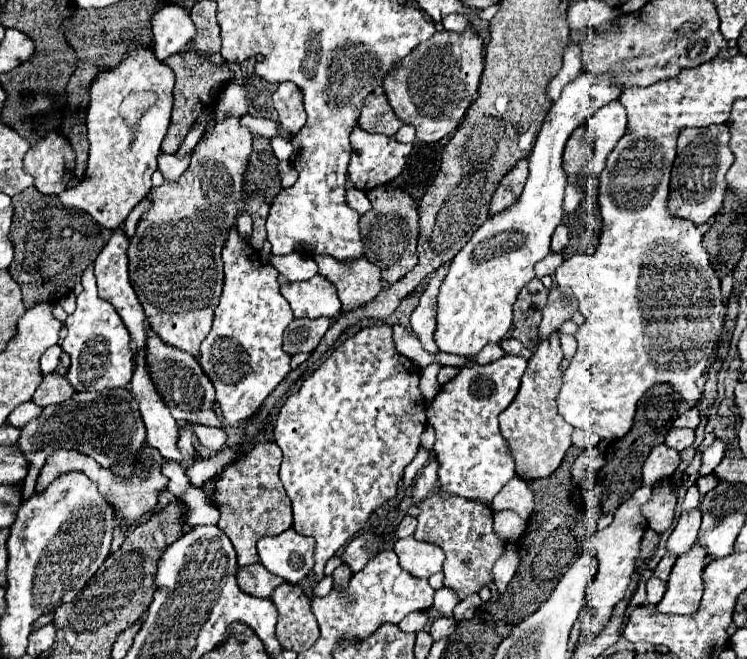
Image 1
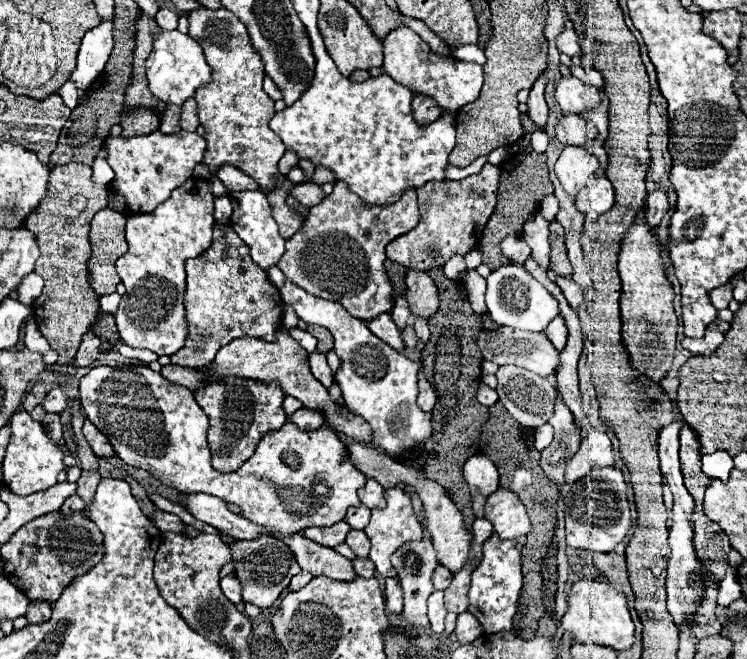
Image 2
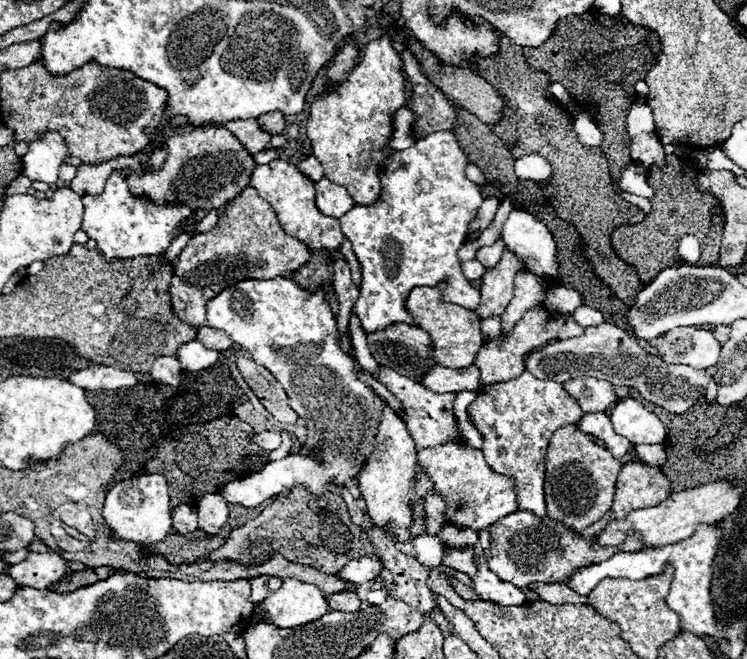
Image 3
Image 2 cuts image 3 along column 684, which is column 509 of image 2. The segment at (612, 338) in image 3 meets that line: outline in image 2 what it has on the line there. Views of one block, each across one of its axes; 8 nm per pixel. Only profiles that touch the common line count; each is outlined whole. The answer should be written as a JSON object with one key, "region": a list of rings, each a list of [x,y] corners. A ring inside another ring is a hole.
{"region":[[[502,366],[496,372],[496,378],[498,378],[496,392],[516,422],[520,422],[522,426],[528,426],[528,428],[538,428],[548,422],[548,418],[554,412],[554,398],[556,398],[554,386],[550,380],[540,378],[534,372],[528,372],[518,366]]]}

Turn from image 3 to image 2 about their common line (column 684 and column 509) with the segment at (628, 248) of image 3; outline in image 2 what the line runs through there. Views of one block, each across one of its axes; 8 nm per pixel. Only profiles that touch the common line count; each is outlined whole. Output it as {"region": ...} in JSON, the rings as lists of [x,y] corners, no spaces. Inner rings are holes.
{"region":[[[514,154],[510,156],[502,166],[502,178],[500,178],[500,190],[498,190],[498,204],[494,208],[494,214],[488,220],[488,226],[482,232],[480,238],[480,250],[482,250],[482,262],[488,264],[492,270],[500,266],[508,266],[510,260],[502,256],[500,242],[506,236],[520,236],[522,226],[526,222],[526,216],[536,212],[540,208],[540,200],[546,194],[552,194],[552,182],[548,180],[548,168],[546,168],[546,156],[544,154]]]}

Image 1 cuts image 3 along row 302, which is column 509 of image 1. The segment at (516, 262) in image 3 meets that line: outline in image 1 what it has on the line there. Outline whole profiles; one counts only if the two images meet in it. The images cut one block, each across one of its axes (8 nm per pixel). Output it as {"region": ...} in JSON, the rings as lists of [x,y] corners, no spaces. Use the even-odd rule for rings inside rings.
{"region":[[[514,476],[492,500],[490,508],[494,512],[500,512],[500,510],[514,510],[522,516],[530,516],[532,514],[532,508],[534,508],[534,500],[532,500],[532,490],[528,488],[528,484]]]}

